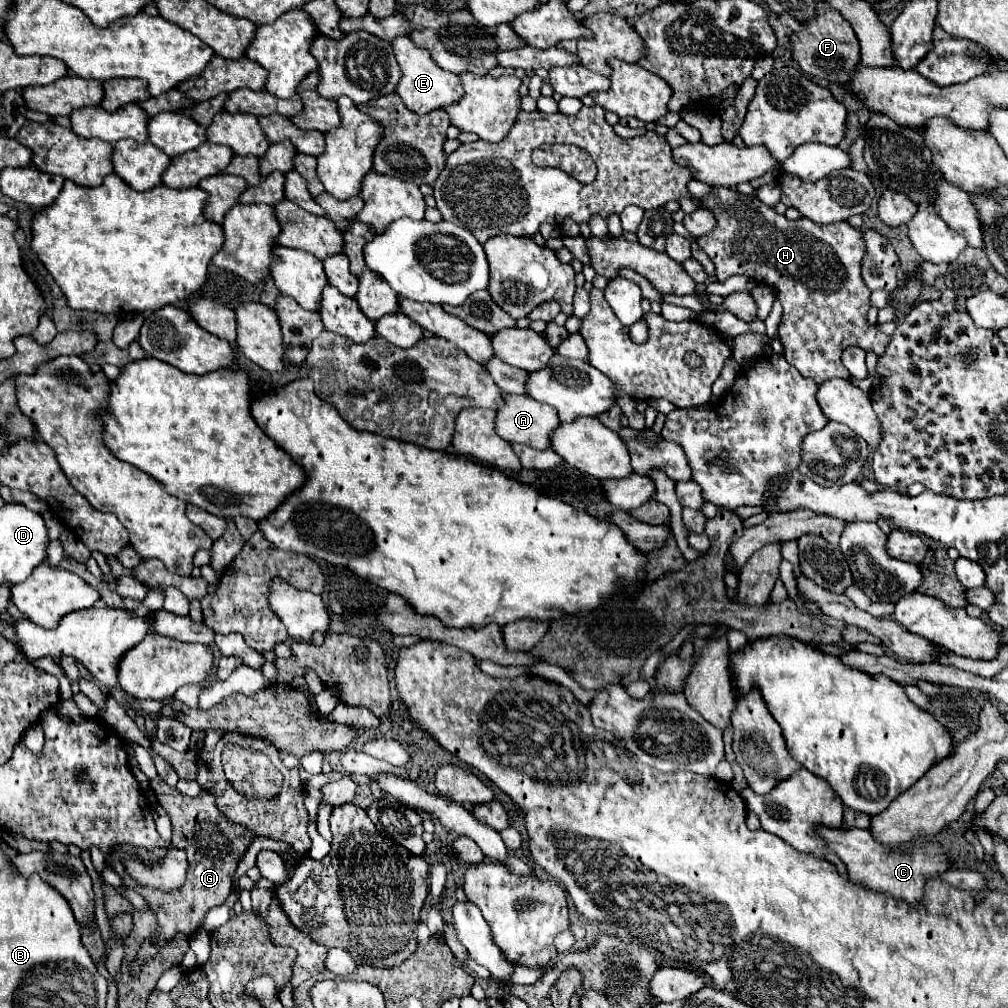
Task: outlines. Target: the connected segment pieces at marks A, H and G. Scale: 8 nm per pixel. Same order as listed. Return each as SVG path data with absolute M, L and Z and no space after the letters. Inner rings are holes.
M527 394L503 396L505 408L497 410L497 434L507 442L519 442L539 450L551 448L551 434L561 426L557 410Z
M713 188L707 198L699 200L699 206L701 204L717 218L715 230L697 238L697 244L705 250L717 268L717 280L725 282L729 276L743 274L759 284L773 288L777 300L783 304L783 322L779 326L783 356L801 372L801 376L815 380L817 386L831 378L849 378L847 368L841 364L841 354L845 348L859 346L877 354L885 350L885 344L889 344L891 336L883 334L879 324L867 322L871 288L867 288L865 280L861 278L861 260L865 256L861 228L855 228L849 222L823 226L813 224L809 218L789 220L787 216L777 214L771 206L761 204L755 194L745 196L731 188Z
M159 776L151 780L151 788L155 790L159 804L165 808L165 812L167 812L167 816L171 820L171 826L173 826L173 840L171 840L171 844L177 846L177 848L181 848L187 854L189 872L187 872L185 884L179 890L171 890L171 892L153 890L153 888L149 890L147 886L140 885L130 877L126 872L123 861L128 854L132 854L135 859L144 862L148 866L153 866L165 858L167 849L165 847L159 847L146 850L145 848L123 844L114 852L114 861L112 862L114 870L128 888L135 890L149 902L151 910L157 916L159 928L161 928L156 935L156 944L152 944L150 940L146 940L141 945L136 959L130 966L132 976L137 976L143 964L153 958L160 943L171 941L171 938L177 932L183 932L185 936L193 934L197 928L201 928L201 922L203 922L207 910L213 908L213 906L221 906L225 902L225 898L231 892L231 876L233 876L233 872L237 868L237 862L241 860L241 856L245 854L247 846L253 840L253 834L249 834L247 828L243 828L243 826L231 822L229 818L225 818L225 814L217 808L217 804L211 804L213 800L205 800L205 798L213 798L213 796L207 796L207 794L203 794L203 806L207 806L205 802L209 802L209 806L215 806L215 812L205 812L205 814L199 816L199 818L203 818L203 824L197 824L197 832L201 832L201 834L195 836L195 828L193 828L195 814L193 812L203 812L201 810L203 806L199 802L195 802L195 798L187 798L187 796L179 794L177 788L169 788ZM207 814L209 814L209 818L207 818Z

